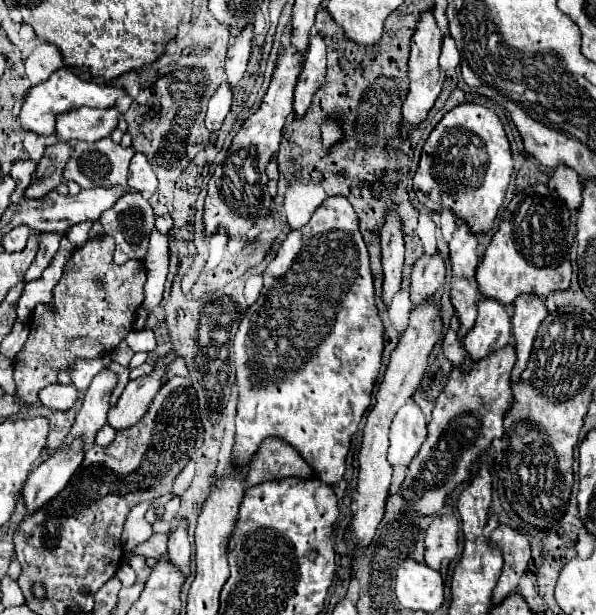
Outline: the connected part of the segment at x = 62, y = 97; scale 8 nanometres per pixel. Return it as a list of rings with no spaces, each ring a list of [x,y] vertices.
[[[60,68],[46,82],[40,82],[30,90],[30,94],[24,100],[24,106],[20,110],[18,120],[26,130],[32,130],[32,132],[42,134],[42,136],[50,136],[54,132],[54,124],[56,124],[58,114],[68,112],[68,110],[76,110],[82,106],[112,108],[116,104],[116,100],[122,96],[126,96],[126,90],[122,90],[122,88],[116,88],[112,84],[84,82],[76,74],[72,74],[68,68]]]

